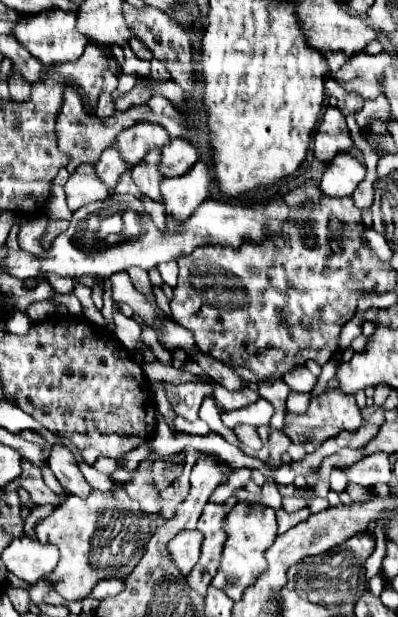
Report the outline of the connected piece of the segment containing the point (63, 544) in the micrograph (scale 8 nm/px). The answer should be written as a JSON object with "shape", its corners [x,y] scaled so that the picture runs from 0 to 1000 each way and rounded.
{"shape":[[[231,794],[226,807],[196,807],[176,801],[166,804],[166,814],[156,814],[156,820],[136,823],[136,830],[90,853],[95,875],[106,882],[136,882],[151,891],[146,917],[111,940],[126,943],[161,972],[206,972],[206,966],[221,966],[231,959],[246,940],[291,934],[291,930],[251,930],[251,921],[226,917],[231,865],[241,859],[241,846],[231,846],[231,830],[241,830],[241,794]]]}

